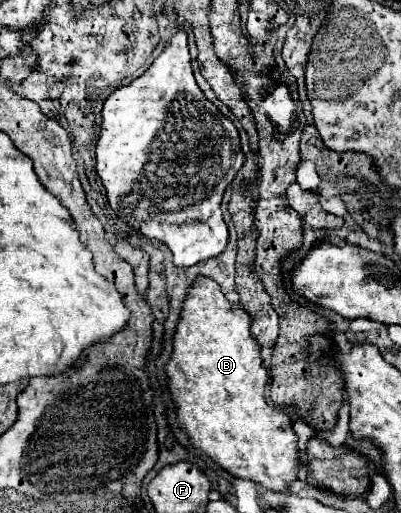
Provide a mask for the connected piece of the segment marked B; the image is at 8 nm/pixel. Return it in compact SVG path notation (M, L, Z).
M197 278L189 288L173 338L173 354L167 364L169 390L177 406L177 420L197 450L211 456L223 470L237 478L251 480L265 490L287 492L297 480L297 466L301 464L297 434L293 432L291 418L283 410L275 410L265 402L265 366L259 354L261 346L251 336L249 328L251 316L247 310L231 304L211 278Z

